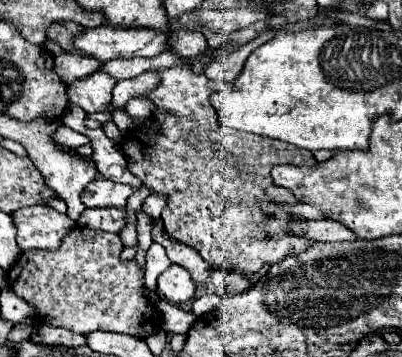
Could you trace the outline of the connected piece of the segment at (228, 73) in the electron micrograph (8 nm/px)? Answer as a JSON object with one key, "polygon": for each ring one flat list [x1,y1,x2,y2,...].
{"polygon":[[260,34,258,38,250,40,248,44,244,44,242,48,238,48,234,54,222,58,222,62,212,62,210,66,204,68,204,74,210,78,210,80,218,80,218,82,234,82,236,76,242,72,244,68,244,62,246,58,258,48,262,46,262,42,270,40,274,34]]}

